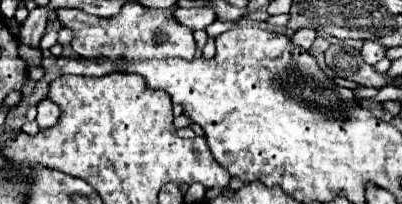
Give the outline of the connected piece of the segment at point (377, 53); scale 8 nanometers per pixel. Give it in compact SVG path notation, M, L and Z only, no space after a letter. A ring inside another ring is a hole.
M364 41L362 49L360 49L360 55L368 65L374 65L376 61L380 61L384 57L384 53L386 53L386 49L374 41Z

